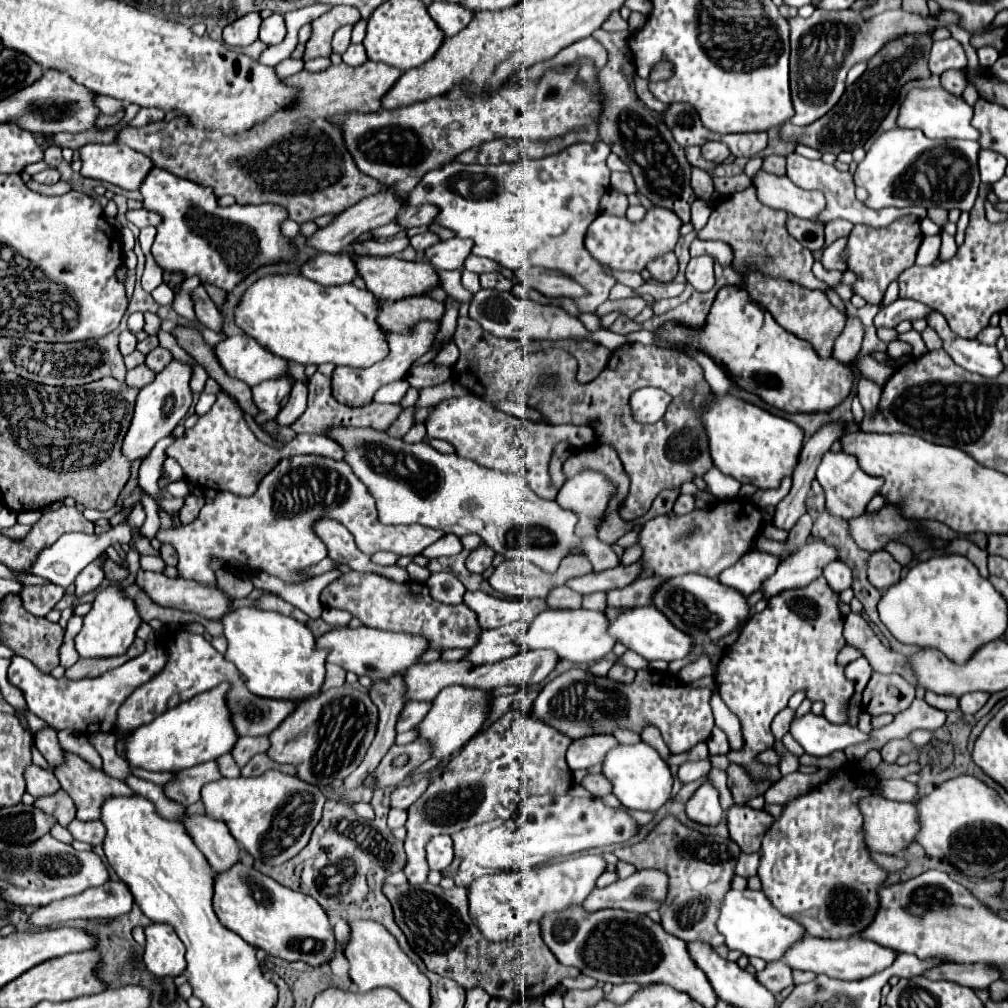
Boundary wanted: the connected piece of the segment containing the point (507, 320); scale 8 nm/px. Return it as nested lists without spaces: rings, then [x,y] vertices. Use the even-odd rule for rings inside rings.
[[[481,288],[469,306],[469,316],[479,322],[489,334],[497,338],[517,338],[517,340],[563,340],[567,336],[591,336],[591,340],[599,342],[610,351],[615,351],[623,344],[627,344],[627,338],[621,334],[615,334],[611,330],[599,330],[599,332],[589,332],[585,326],[579,322],[579,318],[569,316],[563,312],[559,306],[553,304],[539,304],[529,298],[519,300],[513,292],[499,292],[493,288]]]

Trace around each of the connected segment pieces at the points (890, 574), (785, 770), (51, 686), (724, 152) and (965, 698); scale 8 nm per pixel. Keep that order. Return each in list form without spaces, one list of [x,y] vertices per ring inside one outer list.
[[[877,550],[867,560],[867,578],[875,588],[889,588],[901,578],[901,564],[885,550]]]
[[[782,741],[775,742],[773,749],[781,756],[781,762],[779,763],[779,770],[781,774],[787,775],[791,772],[795,772],[799,768],[798,757],[791,754],[784,746]]]
[[[147,644],[147,650],[137,656],[127,660],[123,666],[109,670],[97,678],[87,678],[87,680],[67,680],[67,678],[53,678],[49,674],[39,672],[31,662],[27,662],[21,656],[13,656],[9,664],[9,682],[21,688],[25,694],[29,710],[45,720],[49,726],[55,730],[79,730],[85,734],[95,734],[95,732],[111,732],[115,726],[115,714],[119,704],[129,696],[139,684],[145,684],[155,672],[159,672],[165,666],[165,654],[161,644]]]
[[[707,142],[707,144],[703,146],[703,156],[705,156],[707,160],[713,160],[713,162],[721,164],[721,162],[725,162],[725,160],[731,156],[731,150],[729,150],[727,144],[723,144],[723,142]]]
[[[969,692],[969,694],[963,694],[959,698],[959,708],[963,714],[969,714],[973,716],[976,712],[979,712],[983,708],[983,692]]]

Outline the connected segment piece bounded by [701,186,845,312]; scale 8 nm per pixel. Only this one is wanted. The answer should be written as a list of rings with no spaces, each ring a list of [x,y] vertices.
[[[749,186],[743,192],[735,192],[729,196],[719,196],[717,200],[711,202],[713,212],[711,218],[707,222],[707,226],[701,230],[701,240],[721,240],[725,244],[729,244],[733,248],[733,270],[739,274],[749,274],[753,272],[761,272],[763,276],[769,278],[783,278],[789,282],[795,282],[803,288],[809,290],[823,290],[829,300],[841,310],[845,312],[845,306],[841,302],[841,298],[821,280],[815,278],[815,274],[811,272],[811,266],[815,262],[813,254],[803,248],[789,232],[787,232],[787,212],[783,210],[773,210],[765,204],[759,202],[757,198],[757,190],[755,186]]]

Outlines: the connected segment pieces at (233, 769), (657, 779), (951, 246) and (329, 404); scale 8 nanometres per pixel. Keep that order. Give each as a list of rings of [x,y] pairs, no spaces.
[[[229,754],[219,756],[215,762],[219,764],[219,770],[221,770],[223,776],[227,776],[227,778],[237,778],[237,776],[241,776],[241,774],[239,774],[239,766],[231,760]]]
[[[645,742],[617,744],[615,748],[611,748],[605,754],[601,772],[613,784],[613,794],[617,796],[617,800],[627,808],[655,812],[671,796],[671,786],[673,786],[671,770],[665,764],[665,760],[659,756],[659,752]]]
[[[941,232],[941,238],[943,238],[943,246],[941,246],[941,260],[949,260],[955,256],[957,252],[957,242],[951,234],[947,232]]]
[[[315,372],[309,378],[309,396],[307,396],[307,410],[303,412],[303,416],[299,416],[299,420],[295,420],[295,424],[291,424],[291,428],[297,434],[327,434],[331,428],[373,428],[373,430],[385,430],[387,424],[391,424],[391,420],[395,420],[395,416],[399,416],[399,412],[403,410],[399,404],[375,404],[369,402],[365,406],[359,408],[351,408],[345,404],[339,404],[333,396],[331,396],[331,380],[319,372]]]

